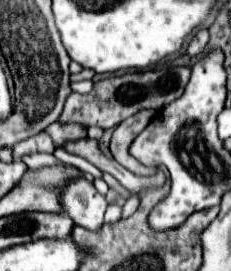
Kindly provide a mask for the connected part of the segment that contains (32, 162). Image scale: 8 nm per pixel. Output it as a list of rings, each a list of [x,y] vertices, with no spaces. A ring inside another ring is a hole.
[[[35,152],[35,154],[29,154],[29,156],[23,156],[23,162],[29,168],[43,168],[43,166],[59,164],[59,160],[53,154],[45,154],[45,152]]]

